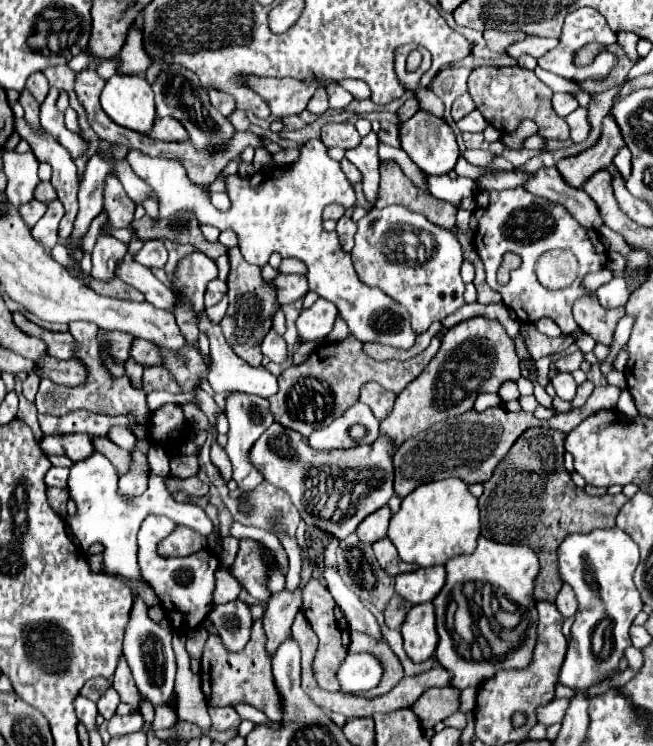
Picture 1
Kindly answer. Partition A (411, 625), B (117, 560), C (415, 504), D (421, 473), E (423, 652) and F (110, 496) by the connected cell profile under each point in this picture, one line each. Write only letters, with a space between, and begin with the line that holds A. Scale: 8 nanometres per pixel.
A E
B F
C
D

